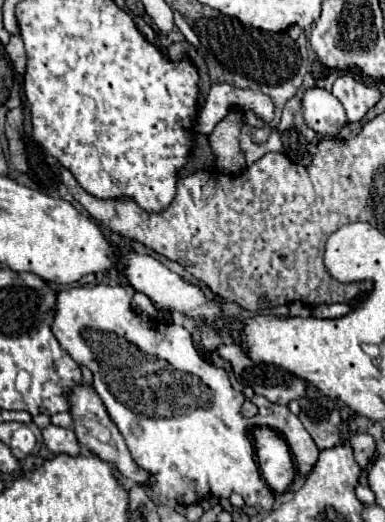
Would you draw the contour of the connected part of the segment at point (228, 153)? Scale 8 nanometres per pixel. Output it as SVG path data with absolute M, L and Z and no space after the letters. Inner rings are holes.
M230 110L230 114L216 124L212 134L208 136L210 148L216 156L216 168L220 172L240 175L247 168L246 160L239 143L239 134L242 124L238 120L240 112Z

